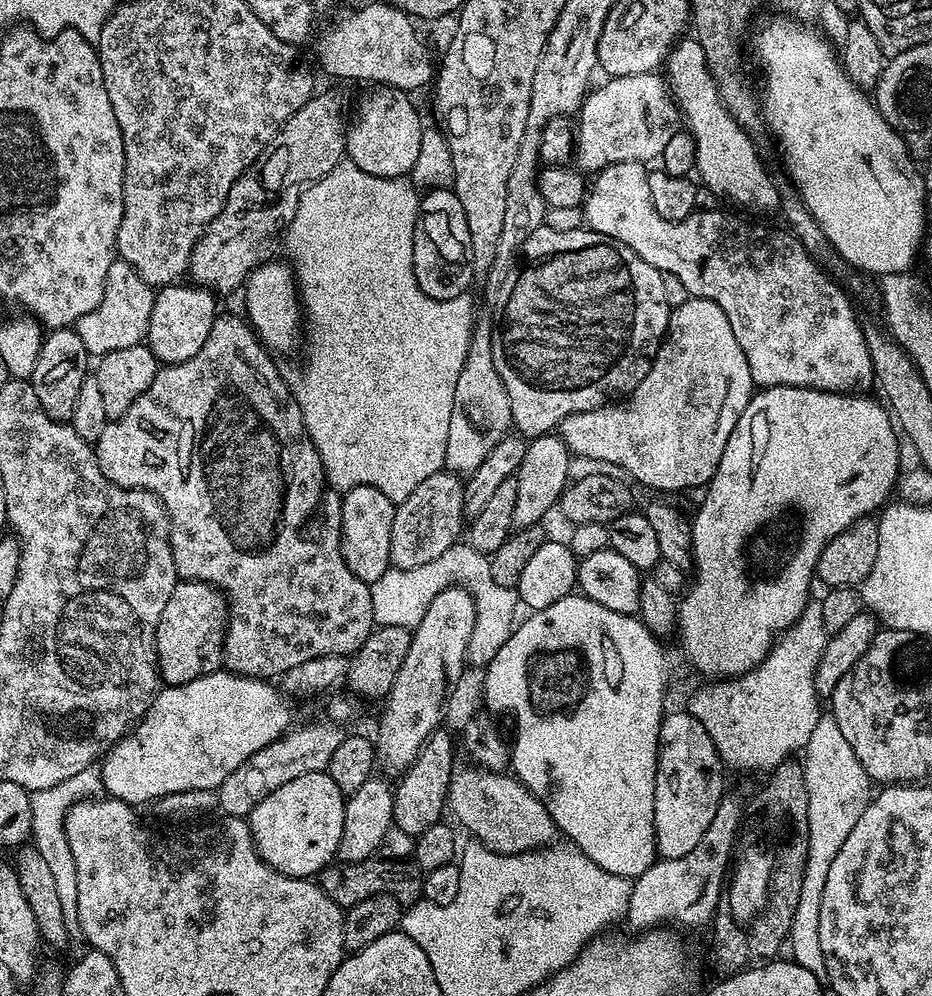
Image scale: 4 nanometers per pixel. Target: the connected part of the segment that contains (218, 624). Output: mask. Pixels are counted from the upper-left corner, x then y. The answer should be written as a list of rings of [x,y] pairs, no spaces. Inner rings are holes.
[[[180,580],[174,586],[174,594],[170,594],[170,598],[166,602],[166,607],[162,609],[162,618],[158,618],[158,626],[156,627],[156,671],[159,672],[161,681],[165,685],[185,684],[186,682],[194,682],[194,678],[202,678],[211,672],[221,671],[222,661],[224,658],[224,632],[228,628],[228,603],[224,601],[224,594],[217,588],[213,588],[210,584],[203,584],[200,580]]]

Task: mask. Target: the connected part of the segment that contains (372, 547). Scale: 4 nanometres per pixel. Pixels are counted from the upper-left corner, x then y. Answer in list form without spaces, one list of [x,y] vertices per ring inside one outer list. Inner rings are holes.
[[[354,486],[343,493],[340,502],[340,553],[350,566],[350,574],[368,585],[386,574],[390,558],[390,526],[394,526],[396,505],[374,486]]]

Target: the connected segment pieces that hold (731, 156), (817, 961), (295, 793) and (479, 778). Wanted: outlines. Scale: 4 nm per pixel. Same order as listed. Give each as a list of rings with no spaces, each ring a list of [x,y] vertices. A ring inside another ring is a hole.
[[[690,36],[678,40],[668,54],[664,70],[673,99],[681,112],[683,125],[695,140],[696,172],[702,178],[701,183],[719,199],[726,198],[748,210],[768,212],[774,209],[780,202],[780,192],[750,140],[751,135],[733,119],[728,108],[725,107],[716,80],[708,69],[705,51],[702,50],[701,44]]]
[[[821,714],[818,722],[814,722],[814,730],[802,749],[802,763],[806,798],[810,798],[808,853],[802,878],[802,894],[798,894],[798,910],[794,910],[794,922],[790,922],[786,944],[788,948],[792,947],[790,956],[798,966],[824,978],[826,958],[822,958],[822,946],[818,939],[822,886],[826,886],[826,873],[834,863],[838,850],[842,850],[842,842],[846,842],[850,830],[854,830],[854,822],[858,822],[862,810],[866,810],[868,801],[872,799],[874,784],[868,779],[866,770],[862,770],[862,762],[858,762],[854,750],[850,750],[850,742],[846,742],[842,730],[838,730],[838,722],[831,714]]]
[[[304,772],[302,778],[294,778],[294,782],[278,786],[278,790],[266,794],[266,798],[257,802],[254,810],[246,817],[252,841],[256,843],[256,852],[271,868],[282,874],[301,878],[315,877],[333,863],[338,842],[342,842],[345,799],[345,792],[334,786],[334,778],[330,778],[327,772]]]
[[[460,766],[453,771],[447,803],[450,812],[456,815],[455,823],[460,823],[472,835],[469,837],[502,856],[534,852],[538,848],[551,845],[557,839],[558,829],[546,806],[515,775],[504,770],[469,767]]]

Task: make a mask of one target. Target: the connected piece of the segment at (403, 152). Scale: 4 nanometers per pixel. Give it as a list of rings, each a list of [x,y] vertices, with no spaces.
[[[376,86],[360,104],[356,117],[346,128],[344,147],[347,159],[366,174],[374,174],[379,180],[407,177],[418,159],[422,132],[425,125],[412,105],[413,97],[397,88]]]

